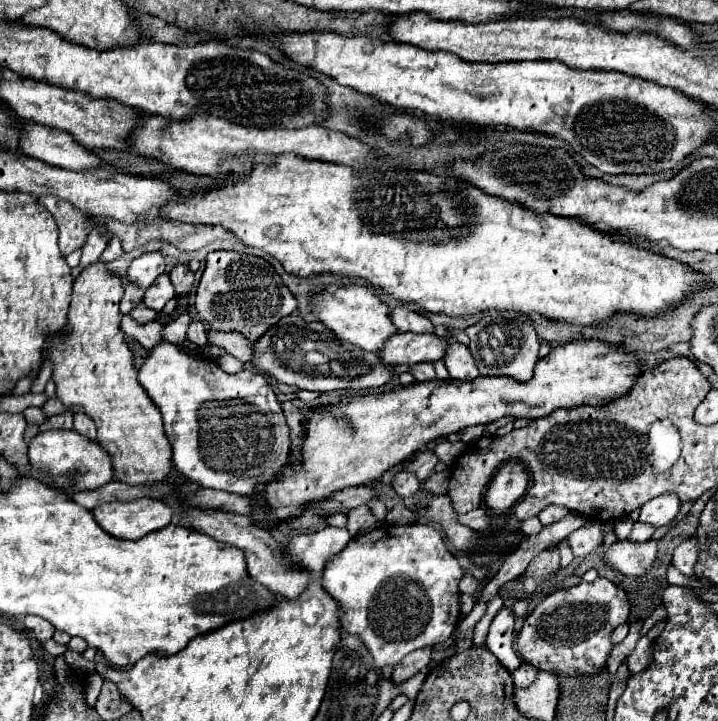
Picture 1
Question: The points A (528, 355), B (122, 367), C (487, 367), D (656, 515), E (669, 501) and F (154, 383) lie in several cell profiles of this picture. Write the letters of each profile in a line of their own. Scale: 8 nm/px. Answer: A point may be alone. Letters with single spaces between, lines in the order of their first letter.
A C
B
D E
F

